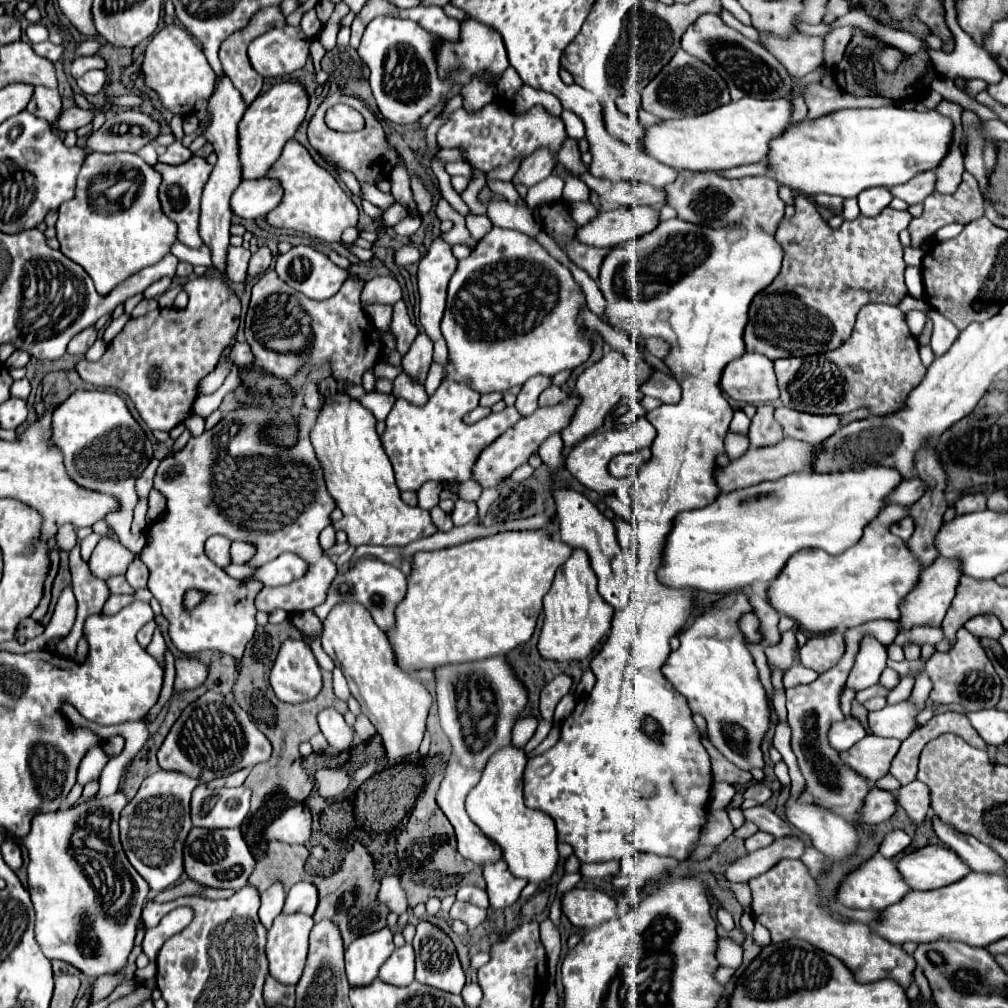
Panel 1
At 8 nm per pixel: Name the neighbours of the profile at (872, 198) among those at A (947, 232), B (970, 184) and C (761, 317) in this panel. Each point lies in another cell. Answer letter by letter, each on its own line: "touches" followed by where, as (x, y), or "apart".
A: apart
B: apart
C: touches (875, 215)

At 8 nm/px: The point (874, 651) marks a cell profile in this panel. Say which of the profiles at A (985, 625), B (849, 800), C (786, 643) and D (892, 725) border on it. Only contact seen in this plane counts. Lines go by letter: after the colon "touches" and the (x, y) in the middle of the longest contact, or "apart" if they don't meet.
A: apart
B: touches (858, 650)
C: apart
D: apart

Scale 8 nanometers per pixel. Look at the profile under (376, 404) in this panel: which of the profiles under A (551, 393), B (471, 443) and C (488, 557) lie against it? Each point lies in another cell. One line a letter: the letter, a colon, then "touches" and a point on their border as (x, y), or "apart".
A: apart
B: touches (390, 409)
C: apart

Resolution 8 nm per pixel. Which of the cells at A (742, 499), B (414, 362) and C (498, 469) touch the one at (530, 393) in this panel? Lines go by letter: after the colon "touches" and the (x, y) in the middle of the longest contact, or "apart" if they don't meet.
A: apart
B: apart
C: touches (531, 413)

